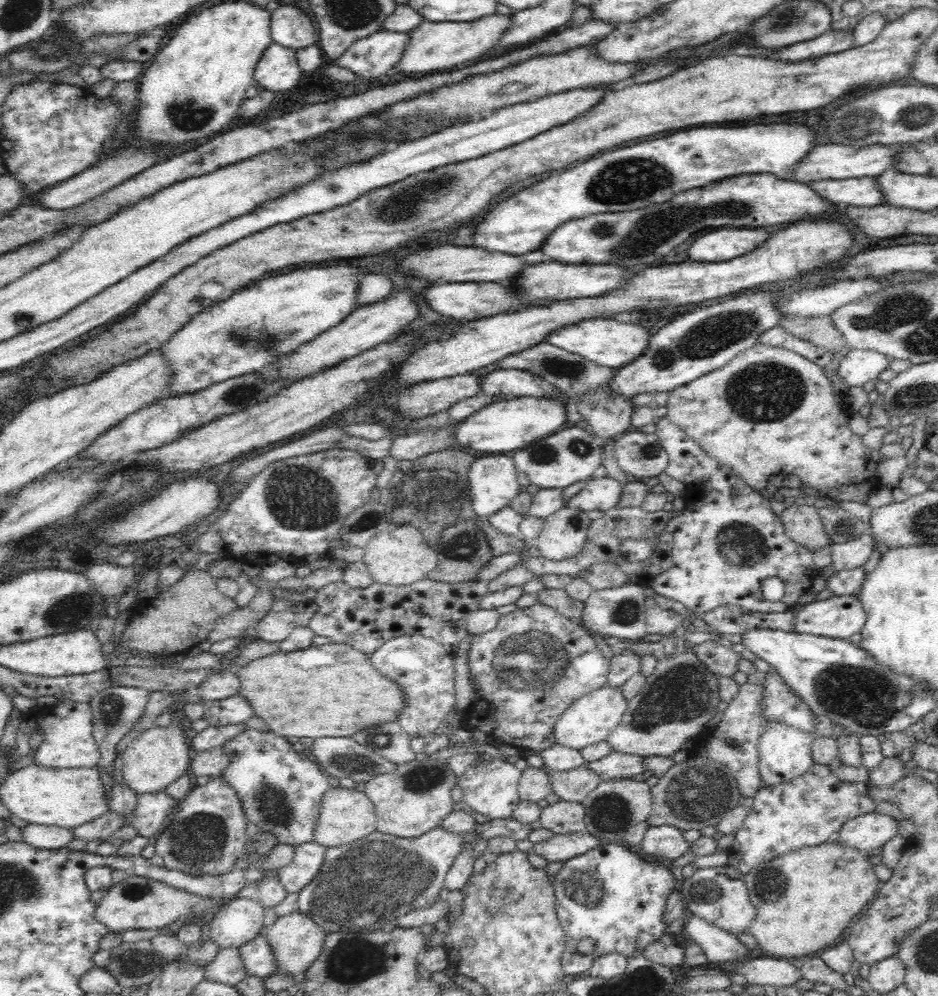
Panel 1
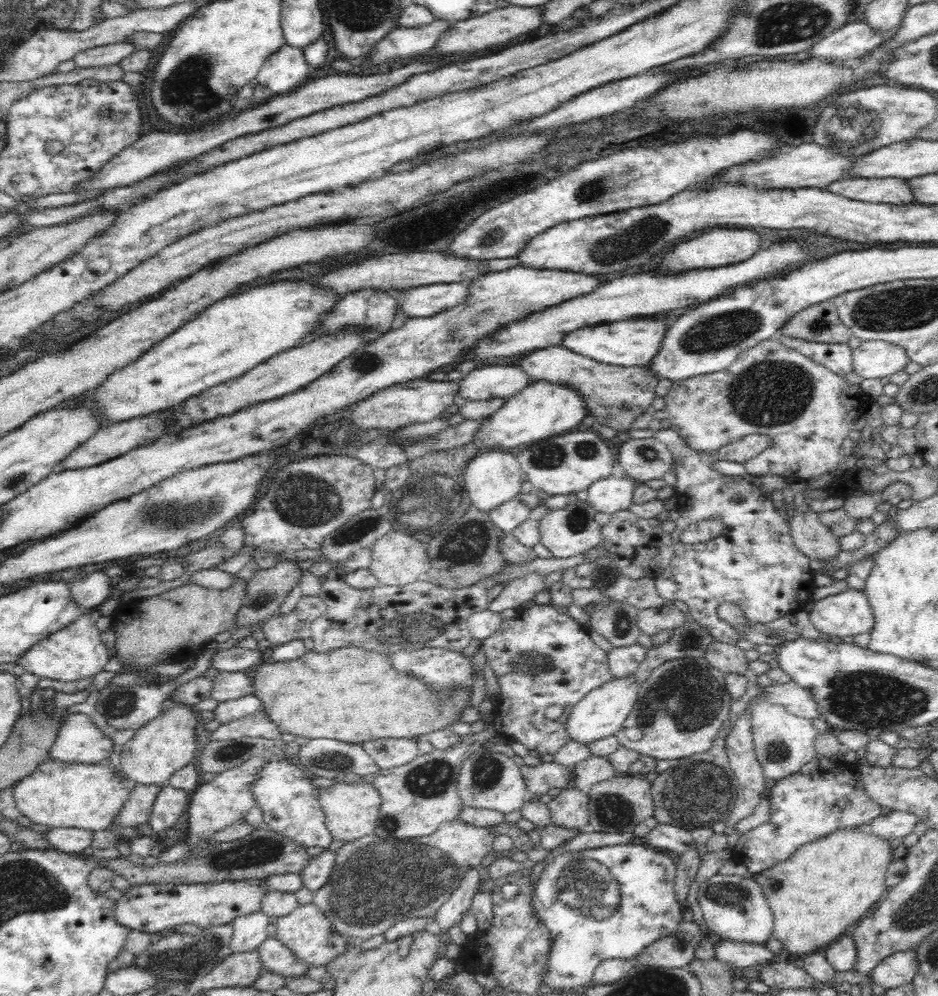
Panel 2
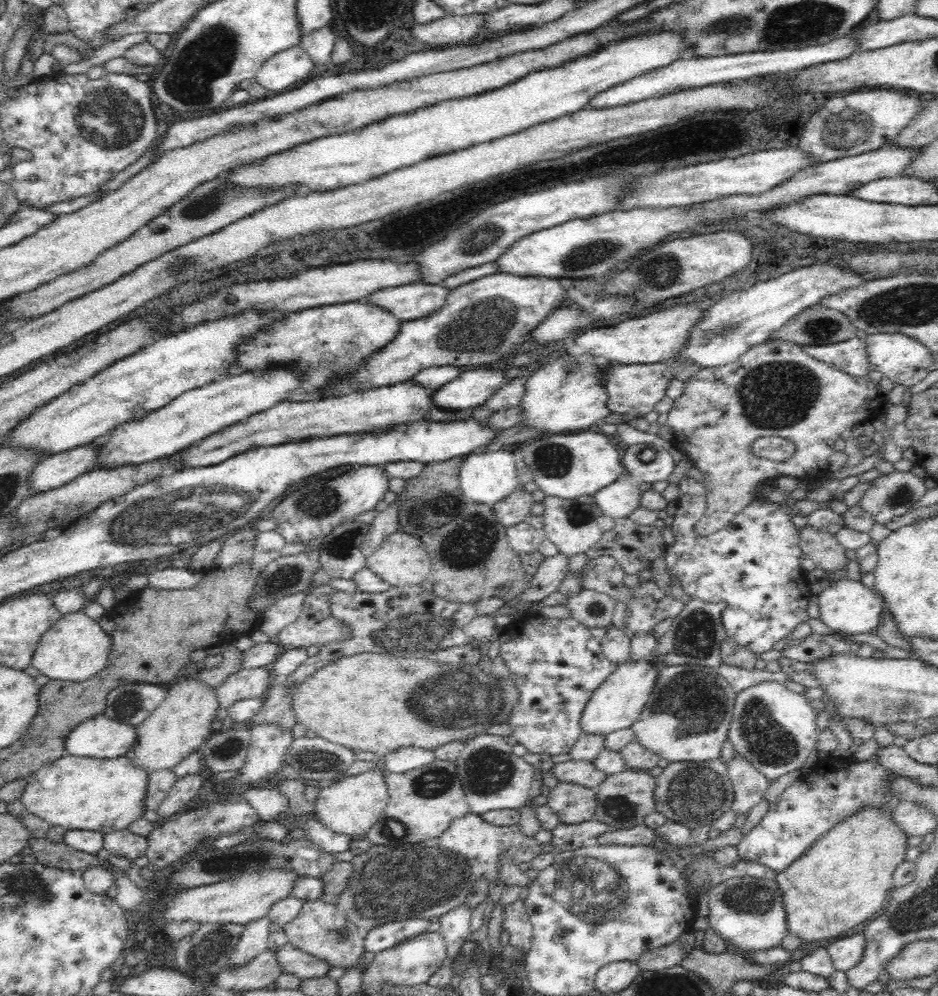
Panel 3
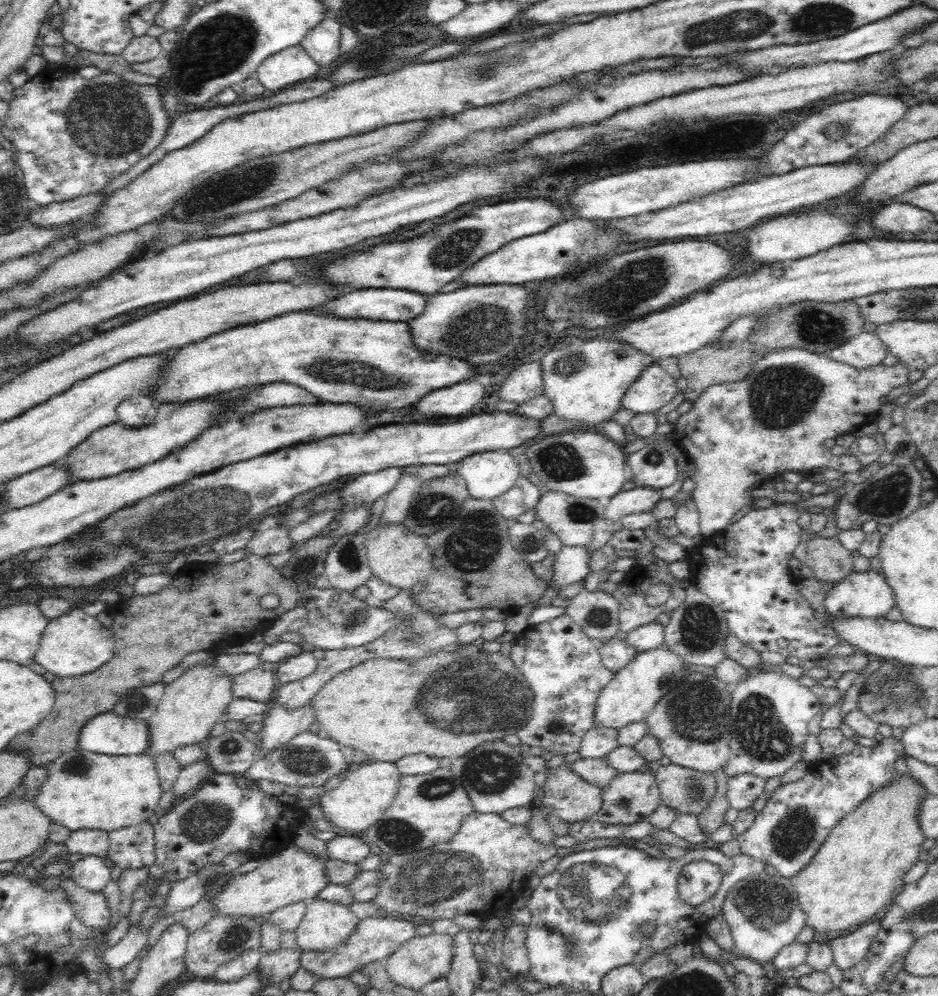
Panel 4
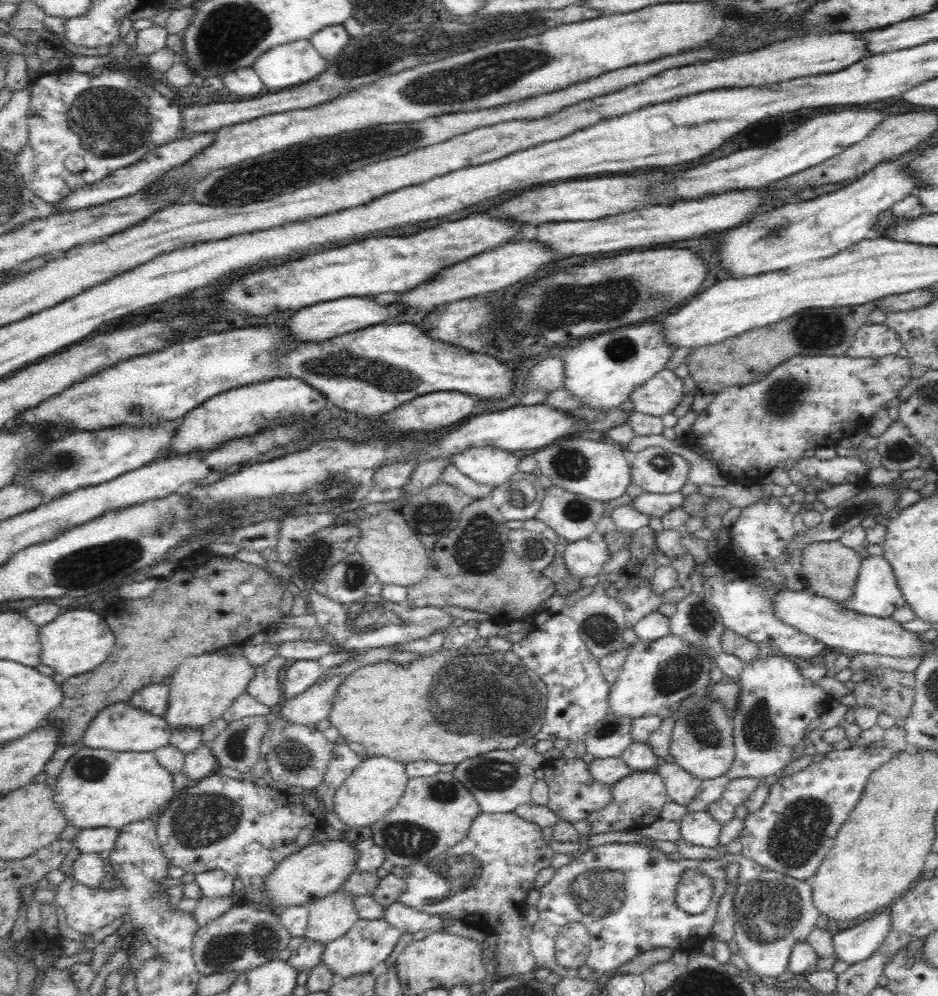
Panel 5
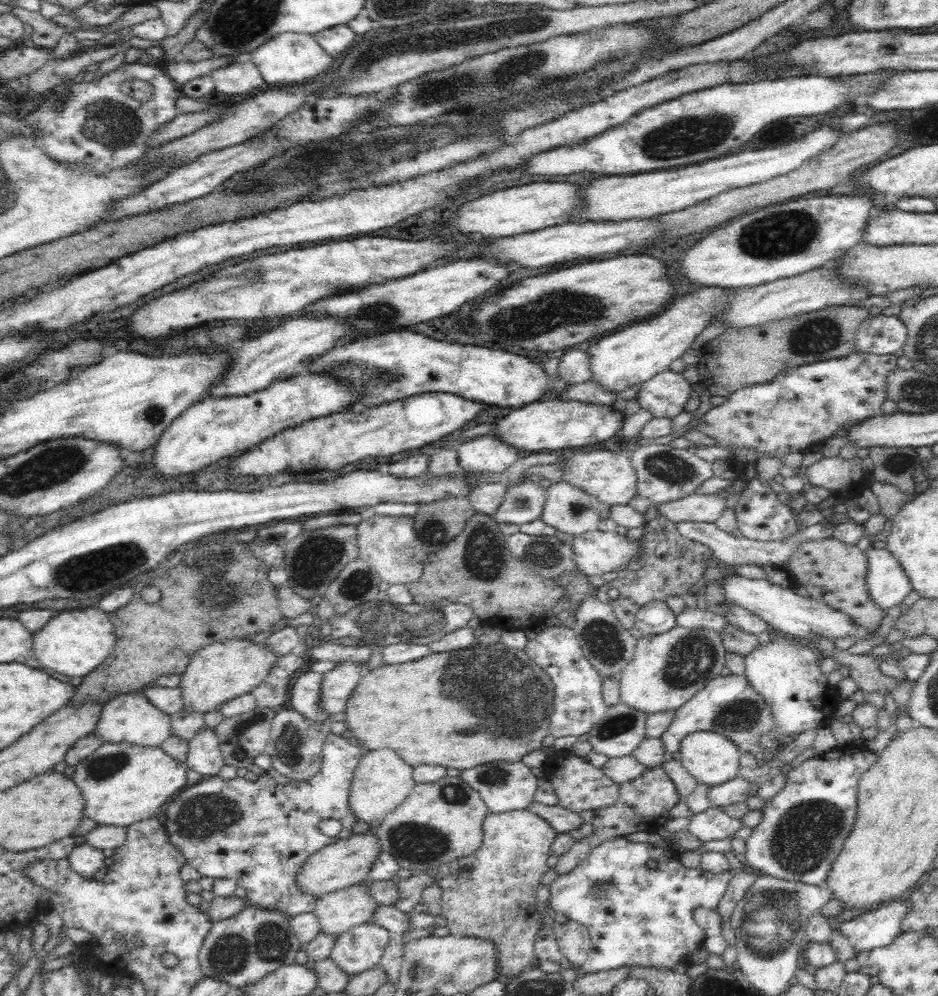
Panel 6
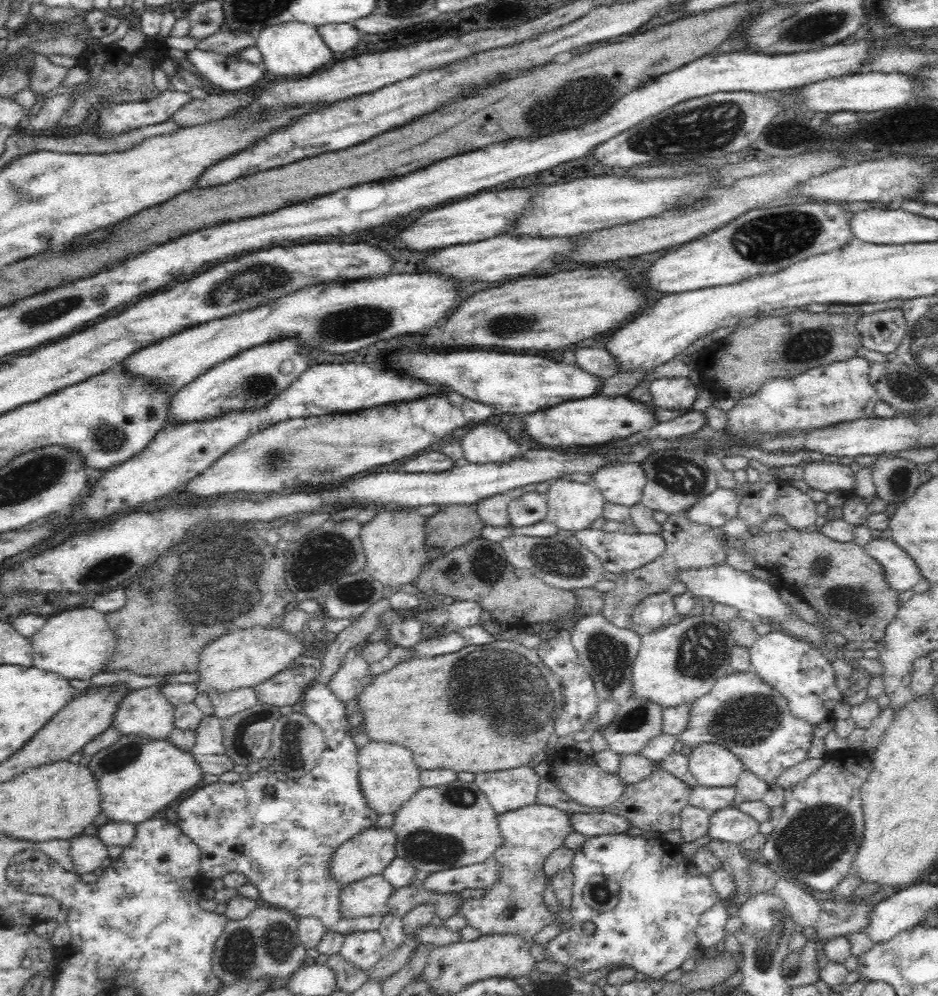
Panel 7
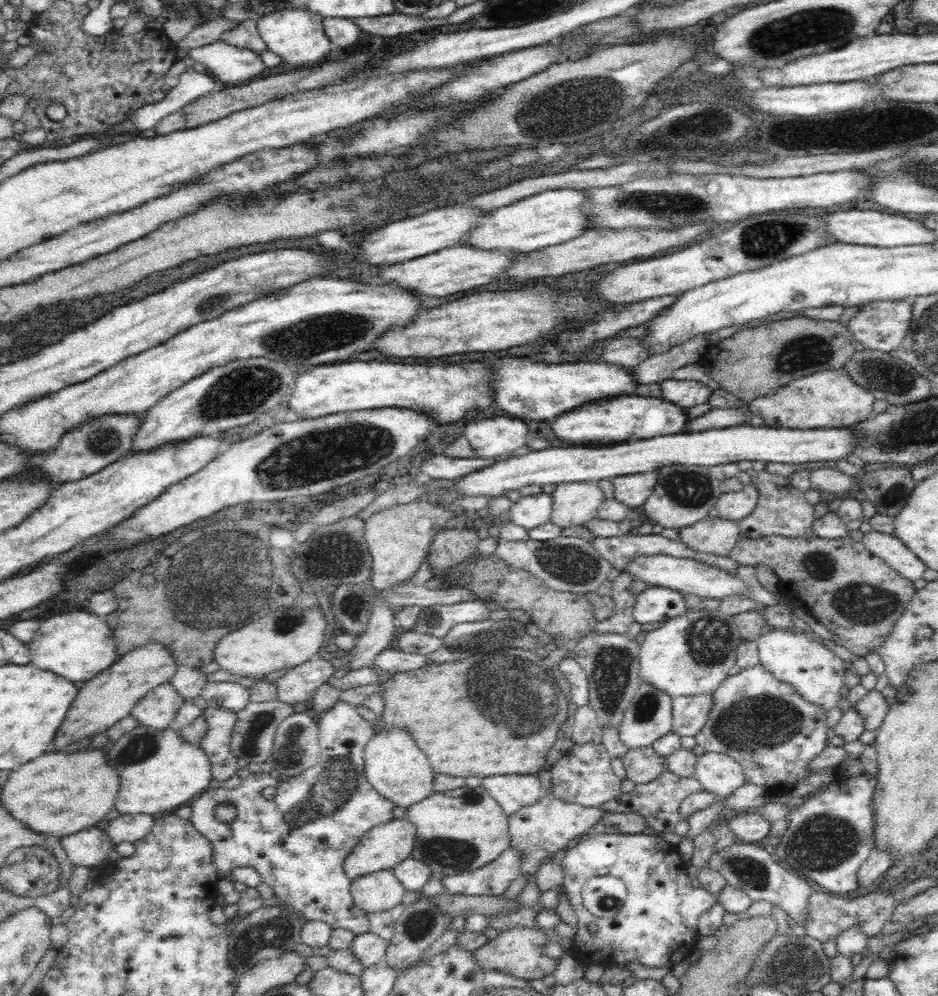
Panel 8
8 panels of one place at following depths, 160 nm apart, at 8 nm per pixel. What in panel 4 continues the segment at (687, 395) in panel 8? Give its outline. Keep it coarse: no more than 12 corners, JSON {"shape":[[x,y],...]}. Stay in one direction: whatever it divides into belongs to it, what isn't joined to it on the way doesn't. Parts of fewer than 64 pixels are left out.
{"shape":[[653,362],[626,388],[620,408],[636,415],[668,404],[676,379]]}

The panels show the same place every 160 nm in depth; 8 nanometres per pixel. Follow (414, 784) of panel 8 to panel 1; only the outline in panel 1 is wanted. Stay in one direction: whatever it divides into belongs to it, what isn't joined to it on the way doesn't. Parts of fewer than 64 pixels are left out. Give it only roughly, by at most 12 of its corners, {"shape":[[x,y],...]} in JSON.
{"shape":[[330,787],[312,842],[348,844],[377,830],[364,791]]}

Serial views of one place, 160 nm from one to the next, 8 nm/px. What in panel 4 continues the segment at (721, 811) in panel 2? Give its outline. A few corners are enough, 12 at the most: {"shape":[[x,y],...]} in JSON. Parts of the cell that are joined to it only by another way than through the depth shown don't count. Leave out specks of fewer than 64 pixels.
{"shape":[[674,763],[655,770],[660,802],[698,816],[717,777]]}

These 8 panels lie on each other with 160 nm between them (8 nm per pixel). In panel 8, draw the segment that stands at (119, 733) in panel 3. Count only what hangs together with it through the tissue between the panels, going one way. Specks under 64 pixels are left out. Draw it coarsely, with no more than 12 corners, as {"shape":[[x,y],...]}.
{"shape":[[168,681],[146,692],[129,715],[164,730],[185,698]]}

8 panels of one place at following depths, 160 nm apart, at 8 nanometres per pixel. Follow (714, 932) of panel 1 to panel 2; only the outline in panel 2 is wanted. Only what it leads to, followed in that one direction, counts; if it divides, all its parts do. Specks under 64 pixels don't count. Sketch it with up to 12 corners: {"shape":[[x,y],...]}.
{"shape":[[718,938],[715,958],[742,969],[764,965],[772,952],[764,944]]}

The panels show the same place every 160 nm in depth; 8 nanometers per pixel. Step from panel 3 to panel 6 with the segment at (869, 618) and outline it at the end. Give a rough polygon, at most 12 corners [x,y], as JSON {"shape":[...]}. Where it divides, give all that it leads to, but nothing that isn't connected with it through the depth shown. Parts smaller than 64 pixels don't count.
{"shape":[[886,549],[865,550],[866,589],[882,611],[913,590]]}

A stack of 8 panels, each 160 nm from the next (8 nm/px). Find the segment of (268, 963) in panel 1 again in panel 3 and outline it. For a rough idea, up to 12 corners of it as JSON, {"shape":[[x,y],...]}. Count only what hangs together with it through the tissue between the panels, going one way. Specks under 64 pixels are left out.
{"shape":[[288,943],[272,950],[281,973],[299,979],[324,977],[326,962]]}

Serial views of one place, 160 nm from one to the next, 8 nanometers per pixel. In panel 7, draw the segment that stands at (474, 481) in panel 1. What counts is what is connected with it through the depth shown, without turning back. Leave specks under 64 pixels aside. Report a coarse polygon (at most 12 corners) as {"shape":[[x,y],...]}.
{"shape":[[476,426],[462,438],[464,460],[500,464],[521,455],[498,426]]}

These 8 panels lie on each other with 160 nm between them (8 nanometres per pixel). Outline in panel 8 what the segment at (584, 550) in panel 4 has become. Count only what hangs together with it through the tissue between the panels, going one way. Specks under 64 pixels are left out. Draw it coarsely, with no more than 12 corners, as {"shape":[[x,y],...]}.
{"shape":[[660,534],[596,536],[597,554],[620,571],[637,556],[696,559],[737,574],[728,555],[694,551]]}

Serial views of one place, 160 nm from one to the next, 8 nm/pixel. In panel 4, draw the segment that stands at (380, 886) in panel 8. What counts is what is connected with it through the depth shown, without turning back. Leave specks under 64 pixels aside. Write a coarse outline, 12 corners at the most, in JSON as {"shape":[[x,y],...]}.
{"shape":[[314,898],[296,933],[301,951],[340,948],[359,922],[350,907]]}

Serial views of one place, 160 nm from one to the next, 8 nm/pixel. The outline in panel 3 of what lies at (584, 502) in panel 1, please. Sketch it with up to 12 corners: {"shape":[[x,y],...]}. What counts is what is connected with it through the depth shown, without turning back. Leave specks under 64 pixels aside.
{"shape":[[617,479],[593,497],[616,520],[640,505],[642,486]]}

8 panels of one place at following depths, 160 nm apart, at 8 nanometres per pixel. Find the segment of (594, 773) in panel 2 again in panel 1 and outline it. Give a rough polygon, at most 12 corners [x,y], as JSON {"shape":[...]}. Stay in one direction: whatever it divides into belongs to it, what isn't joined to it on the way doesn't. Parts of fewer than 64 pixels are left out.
{"shape":[[582,766],[550,771],[551,792],[560,801],[581,803],[600,784]]}

